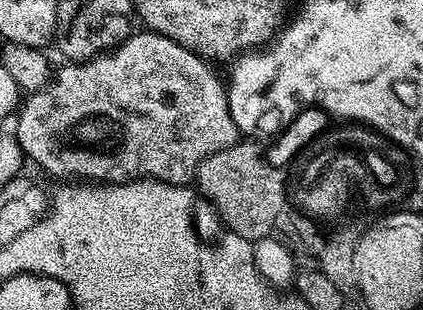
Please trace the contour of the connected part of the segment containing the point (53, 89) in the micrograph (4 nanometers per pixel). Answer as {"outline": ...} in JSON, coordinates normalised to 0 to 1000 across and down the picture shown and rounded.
{"outline":[[[310,103],[307,116],[281,139],[272,158],[262,158],[255,171],[234,171],[215,197],[149,206],[149,223],[139,235],[135,226],[102,287],[69,303],[50,329],[38,365],[38,381],[43,377],[43,419],[38,419],[43,471],[52,477],[54,497],[69,516],[73,506],[104,555],[121,558],[128,571],[156,571],[147,577],[182,577],[194,590],[291,597],[296,584],[343,577],[350,584],[385,584],[400,597],[447,600],[466,574],[468,542],[482,513],[492,513],[496,500],[511,500],[511,487],[530,487],[539,474],[563,465],[567,432],[558,397],[548,384],[548,358],[534,316],[537,277],[530,271],[527,252],[522,261],[494,223],[499,213],[480,187],[449,158],[440,158],[426,139],[416,139],[376,106],[333,103]]]}

